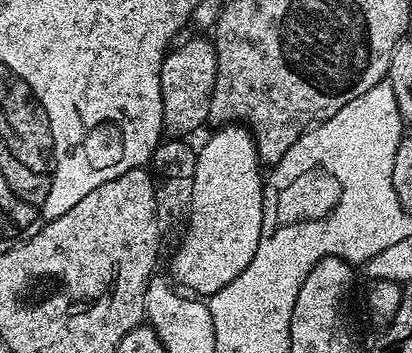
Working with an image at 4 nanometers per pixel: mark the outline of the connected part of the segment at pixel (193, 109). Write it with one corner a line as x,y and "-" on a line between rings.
187,39
183,44
172,46
161,65
161,105
163,106
163,126
172,136
187,137
190,131
198,129
209,120
211,89
217,77
217,53
214,42
207,39

